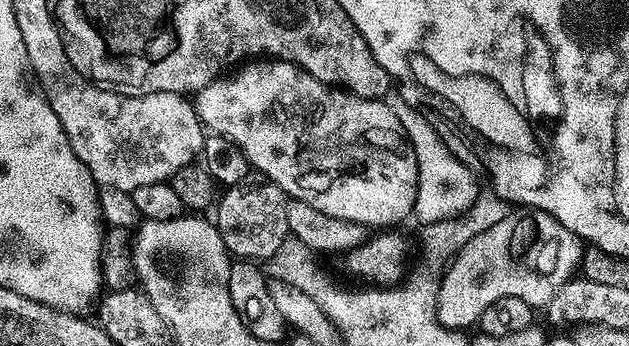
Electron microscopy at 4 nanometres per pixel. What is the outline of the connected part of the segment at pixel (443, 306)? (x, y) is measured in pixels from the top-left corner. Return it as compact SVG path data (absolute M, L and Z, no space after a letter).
M524 210L521 213L521 216L510 214L498 222L498 226L490 226L490 230L478 234L478 238L470 238L470 242L462 244L460 252L452 258L451 266L439 279L437 290L437 318L444 328L468 330L464 328L471 324L473 327L491 304L504 298L522 298L522 302L540 310L543 304L553 303L556 292L581 267L582 241L579 236L545 212Z

